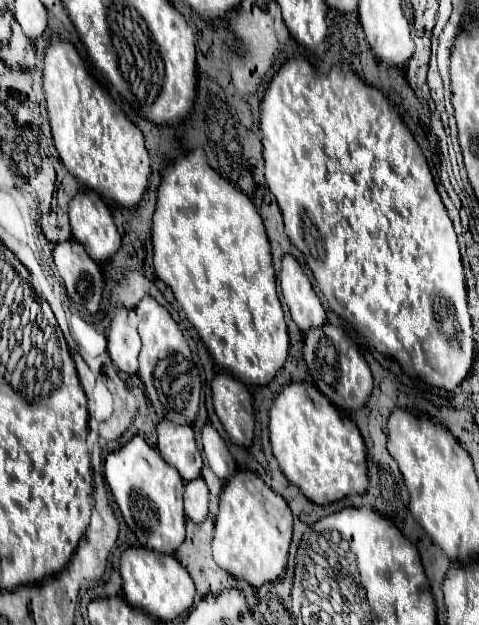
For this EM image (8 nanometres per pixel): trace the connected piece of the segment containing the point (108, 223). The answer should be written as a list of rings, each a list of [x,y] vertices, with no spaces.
[[[81,191],[69,203],[73,239],[81,243],[93,261],[109,261],[121,247],[121,235],[109,207],[93,191]]]

